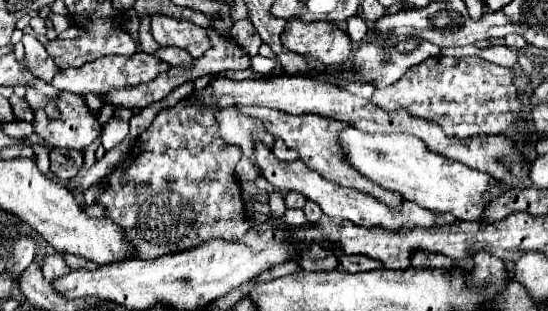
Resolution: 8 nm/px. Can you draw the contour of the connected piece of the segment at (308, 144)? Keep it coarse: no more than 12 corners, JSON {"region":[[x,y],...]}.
{"region":[[267,107],[241,113],[295,149],[325,179],[389,209],[403,197],[357,173],[339,145],[349,123]]}

